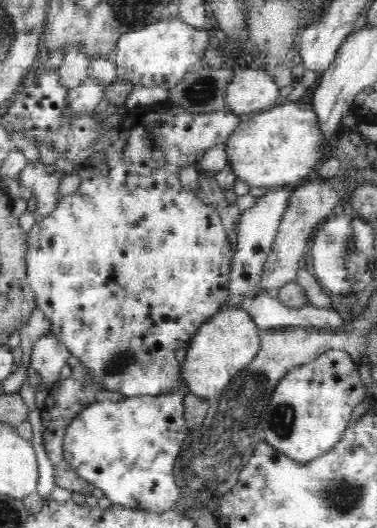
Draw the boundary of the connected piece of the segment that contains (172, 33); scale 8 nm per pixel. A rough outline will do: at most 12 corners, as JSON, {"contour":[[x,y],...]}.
{"contour":[[178,16],[116,39],[116,80],[171,90],[209,36]]}

